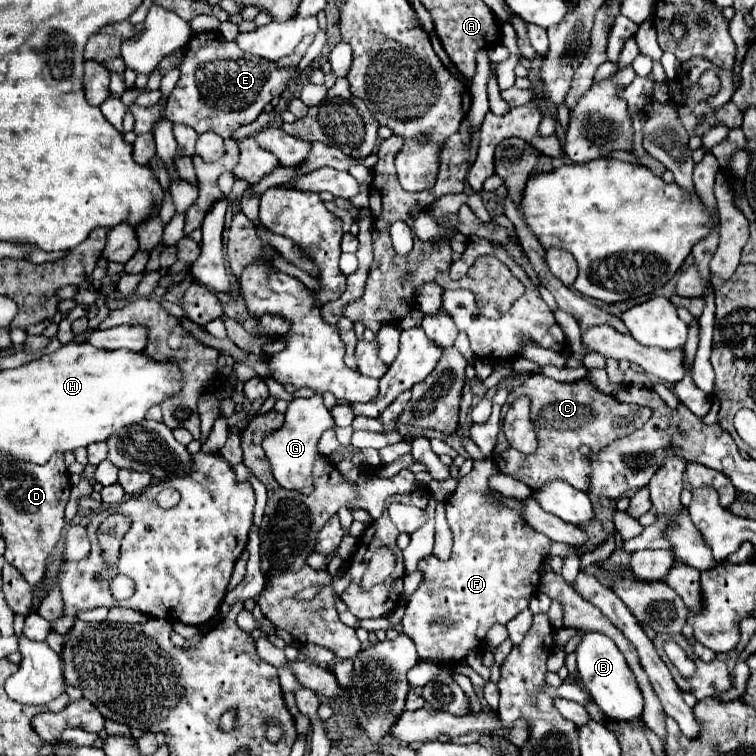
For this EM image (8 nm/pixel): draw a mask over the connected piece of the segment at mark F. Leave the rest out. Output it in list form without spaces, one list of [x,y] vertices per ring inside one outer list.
[[[487,458],[475,462],[473,470],[461,478],[457,490],[445,500],[455,540],[453,554],[447,562],[429,554],[417,566],[423,580],[405,606],[403,632],[415,642],[421,660],[465,660],[471,648],[481,648],[493,624],[507,624],[525,610],[541,582],[541,564],[547,560],[551,540],[533,530],[519,514],[499,510],[487,498],[487,478],[493,474],[499,472]]]

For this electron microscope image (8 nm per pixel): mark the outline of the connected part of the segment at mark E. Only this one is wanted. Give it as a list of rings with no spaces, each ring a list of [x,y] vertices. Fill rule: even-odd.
[[[217,30],[191,36],[179,70],[181,76],[169,96],[165,118],[173,124],[187,124],[197,134],[215,132],[225,140],[229,140],[237,128],[251,124],[263,108],[287,88],[287,82],[297,72],[277,70],[273,62],[263,62],[239,50],[235,42],[225,40]]]

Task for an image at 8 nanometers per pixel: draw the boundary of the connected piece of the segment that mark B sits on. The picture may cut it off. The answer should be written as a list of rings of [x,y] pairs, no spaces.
[[[585,632],[581,644],[577,646],[577,668],[579,674],[591,692],[595,704],[613,720],[633,720],[641,718],[643,714],[643,694],[637,686],[635,674],[631,672],[629,664],[625,662],[625,656],[619,652],[615,642],[603,634],[597,632]]]

